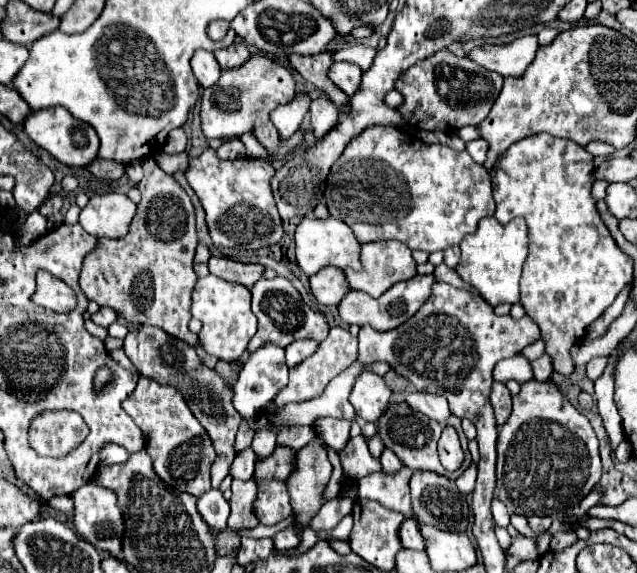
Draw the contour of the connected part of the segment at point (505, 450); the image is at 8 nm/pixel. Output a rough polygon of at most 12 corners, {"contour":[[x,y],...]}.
{"contour":[[521,383],[497,439],[497,497],[555,519],[601,479],[589,419]]}

